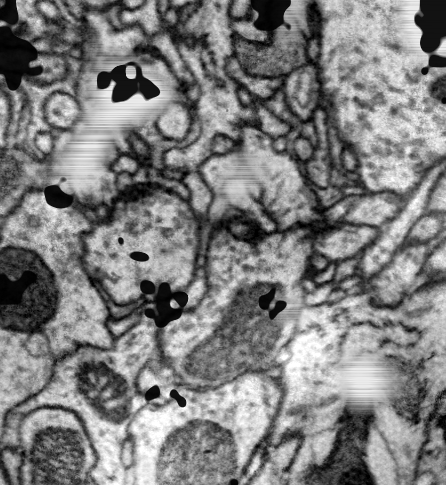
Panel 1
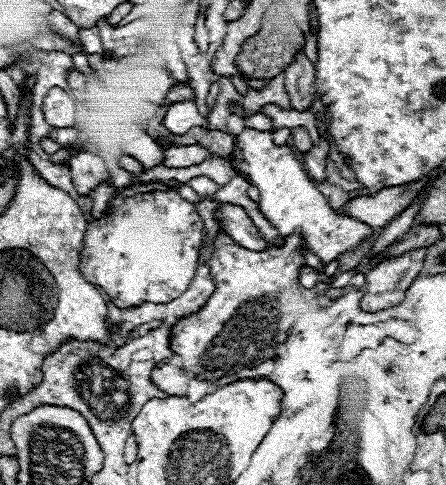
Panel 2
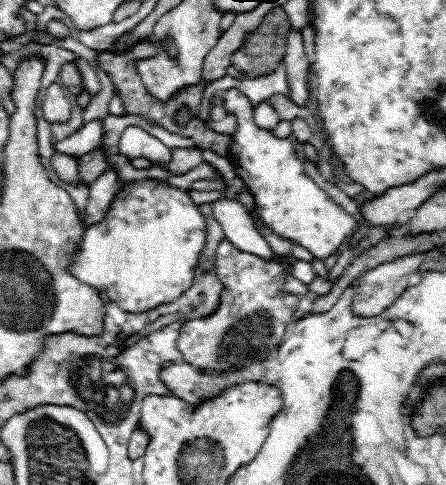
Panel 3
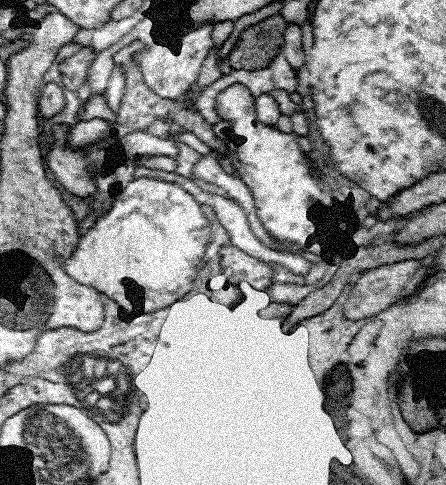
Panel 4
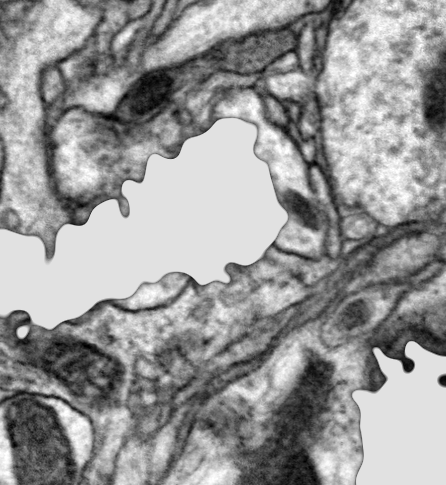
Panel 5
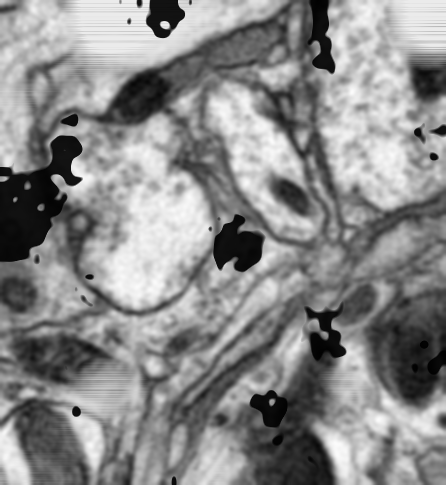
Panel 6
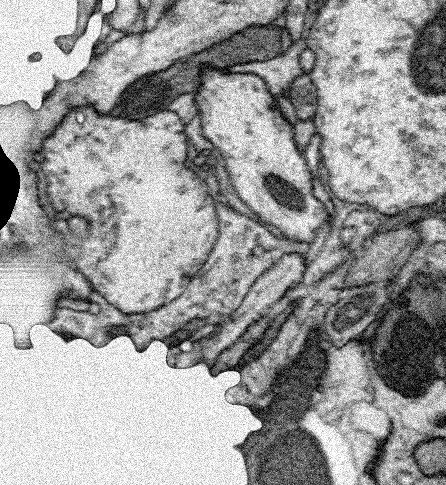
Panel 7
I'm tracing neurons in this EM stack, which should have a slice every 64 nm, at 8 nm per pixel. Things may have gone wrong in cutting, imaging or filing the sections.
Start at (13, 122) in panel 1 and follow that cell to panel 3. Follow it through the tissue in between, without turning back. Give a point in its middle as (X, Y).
(0, 81)

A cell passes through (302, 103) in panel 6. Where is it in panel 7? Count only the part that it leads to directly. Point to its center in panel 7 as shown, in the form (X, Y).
(303, 93)

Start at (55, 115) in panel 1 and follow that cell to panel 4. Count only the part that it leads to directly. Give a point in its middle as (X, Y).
(52, 100)

